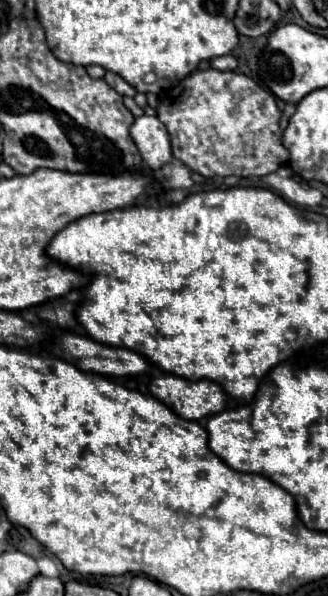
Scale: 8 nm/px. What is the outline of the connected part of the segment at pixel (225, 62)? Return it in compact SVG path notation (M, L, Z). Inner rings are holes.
M227 54L227 56L213 58L213 60L211 60L211 66L217 68L217 70L223 70L223 72L231 72L231 70L237 68L237 60L235 60L235 56Z

